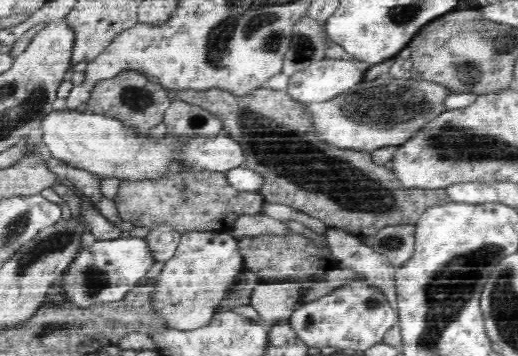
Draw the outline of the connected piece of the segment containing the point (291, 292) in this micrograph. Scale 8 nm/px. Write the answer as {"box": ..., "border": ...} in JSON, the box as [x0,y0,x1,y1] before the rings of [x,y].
{"box":[250,281,299,327],"border":[[[294,281],[260,282],[251,293],[250,304],[259,314],[259,320],[268,327],[277,322],[288,322],[292,311],[297,307],[299,285]]]}

